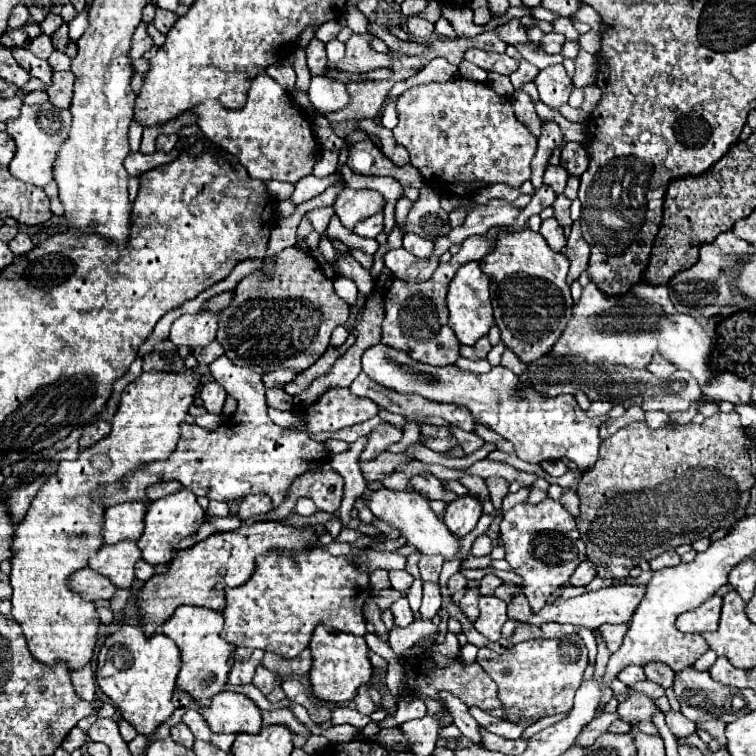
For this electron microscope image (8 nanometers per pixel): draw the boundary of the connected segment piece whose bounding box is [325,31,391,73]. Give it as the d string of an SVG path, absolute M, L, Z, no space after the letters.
M369 31L365 35L353 35L347 41L345 57L339 63L329 61L325 67L325 73L331 69L347 71L347 73L367 73L367 71L373 71L377 67L391 65L391 57L387 53L377 53L369 47L371 39L373 39L373 35Z

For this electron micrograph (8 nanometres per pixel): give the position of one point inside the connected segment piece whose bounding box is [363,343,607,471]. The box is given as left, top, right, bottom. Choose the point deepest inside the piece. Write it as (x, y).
(542, 429)

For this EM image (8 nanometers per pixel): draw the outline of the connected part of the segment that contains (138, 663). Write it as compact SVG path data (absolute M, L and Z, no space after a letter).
M123 625L117 633L109 635L99 651L97 659L97 683L101 691L117 705L123 719L135 727L135 731L151 739L159 725L169 721L175 707L171 695L175 691L175 679L181 669L181 657L177 645L163 635L155 633L145 639L141 627Z

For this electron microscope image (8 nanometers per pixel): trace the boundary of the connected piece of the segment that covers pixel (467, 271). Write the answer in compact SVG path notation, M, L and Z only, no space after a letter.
M477 261L465 263L449 283L447 291L447 309L449 309L449 327L457 335L461 345L475 345L481 337L485 337L493 325L493 307L489 293L489 277L481 271Z

